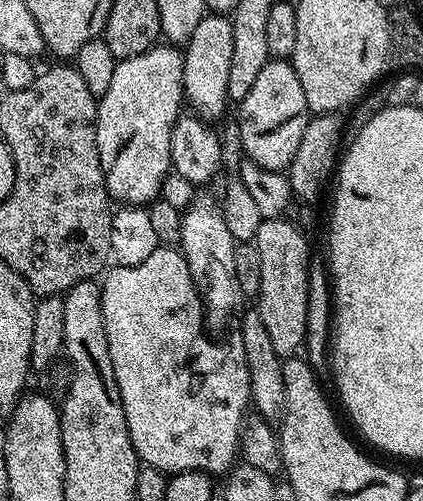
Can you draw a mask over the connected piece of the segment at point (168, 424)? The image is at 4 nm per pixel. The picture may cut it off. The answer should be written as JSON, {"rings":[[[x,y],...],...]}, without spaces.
{"rings":[[[159,246],[140,265],[114,266],[105,273],[105,276],[106,281],[103,279],[100,287],[102,290],[104,330],[108,338],[108,354],[112,358],[116,386],[120,390],[120,398],[124,406],[124,418],[128,422],[128,434],[132,438],[132,446],[136,450],[139,461],[148,466],[156,466],[160,471],[167,474],[176,472],[229,473],[232,465],[235,463],[236,457],[239,455],[244,417],[251,407],[250,379],[248,378],[248,362],[244,358],[244,346],[241,342],[233,342],[234,344],[213,344],[206,337],[208,332],[204,327],[203,301],[199,295],[197,286],[194,285],[192,274],[189,272],[188,262],[177,247]]]}

